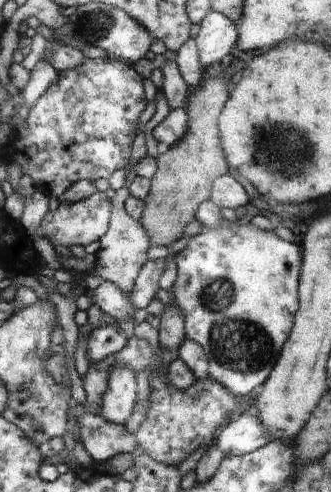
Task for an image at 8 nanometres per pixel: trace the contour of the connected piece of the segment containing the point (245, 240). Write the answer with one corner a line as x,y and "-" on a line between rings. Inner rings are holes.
213,201
201,203
195,219
201,231
187,239
185,251
175,253
177,277
169,283
171,289
167,293
173,301
171,305
179,309
185,337
191,343
197,343
209,359
209,379
235,397
243,397
253,389
261,389
293,327
297,311
297,273
301,263
299,251
295,245
279,239
273,231
263,231
251,223
231,225
229,219
221,215
221,207

